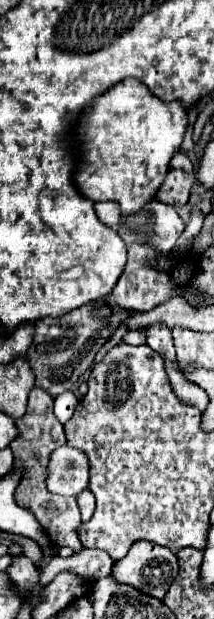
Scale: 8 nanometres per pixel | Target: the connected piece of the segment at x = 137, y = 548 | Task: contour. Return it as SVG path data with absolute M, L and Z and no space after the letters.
M141 540L141 542L135 542L131 546L131 552L123 560L115 562L111 574L119 584L129 584L143 594L149 594L157 600L163 600L165 592L169 590L169 586L173 584L173 580L179 574L179 566L177 566L177 556L171 550Z

